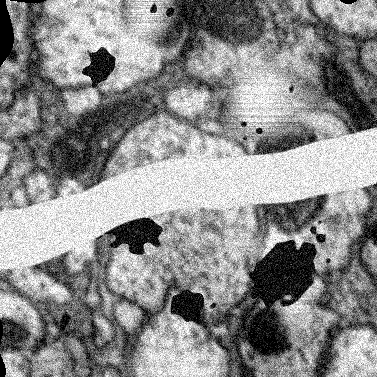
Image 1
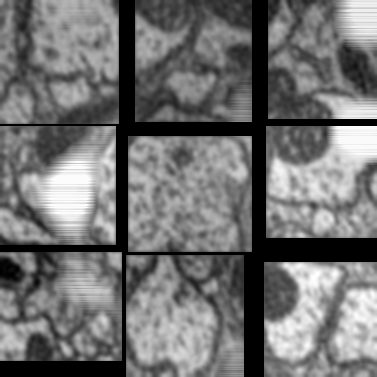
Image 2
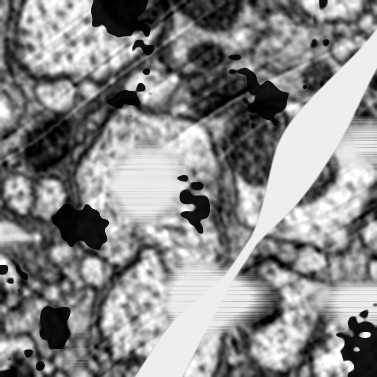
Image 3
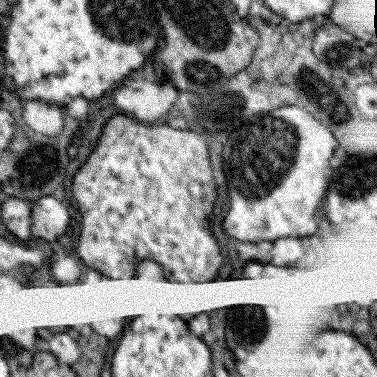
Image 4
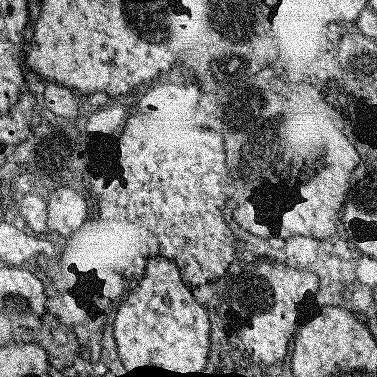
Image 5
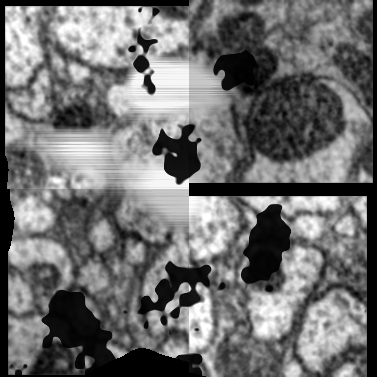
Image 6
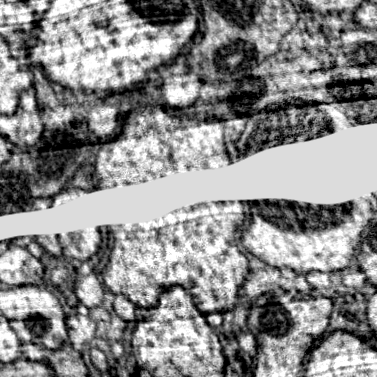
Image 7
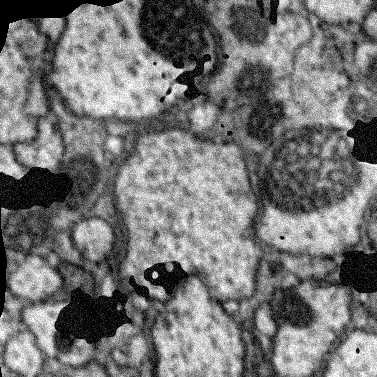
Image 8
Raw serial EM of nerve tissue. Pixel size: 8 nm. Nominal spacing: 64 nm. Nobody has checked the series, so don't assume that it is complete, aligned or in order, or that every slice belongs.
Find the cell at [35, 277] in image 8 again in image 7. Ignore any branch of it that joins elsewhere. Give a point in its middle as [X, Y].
[16, 266]

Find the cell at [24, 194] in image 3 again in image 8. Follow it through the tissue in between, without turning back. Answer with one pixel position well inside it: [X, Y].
[63, 247]

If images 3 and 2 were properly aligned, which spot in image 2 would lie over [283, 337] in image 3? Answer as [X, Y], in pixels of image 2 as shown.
[297, 324]

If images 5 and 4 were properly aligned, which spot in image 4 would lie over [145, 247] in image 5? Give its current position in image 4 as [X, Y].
[131, 251]

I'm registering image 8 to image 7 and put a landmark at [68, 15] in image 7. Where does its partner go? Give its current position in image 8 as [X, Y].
[82, 44]

